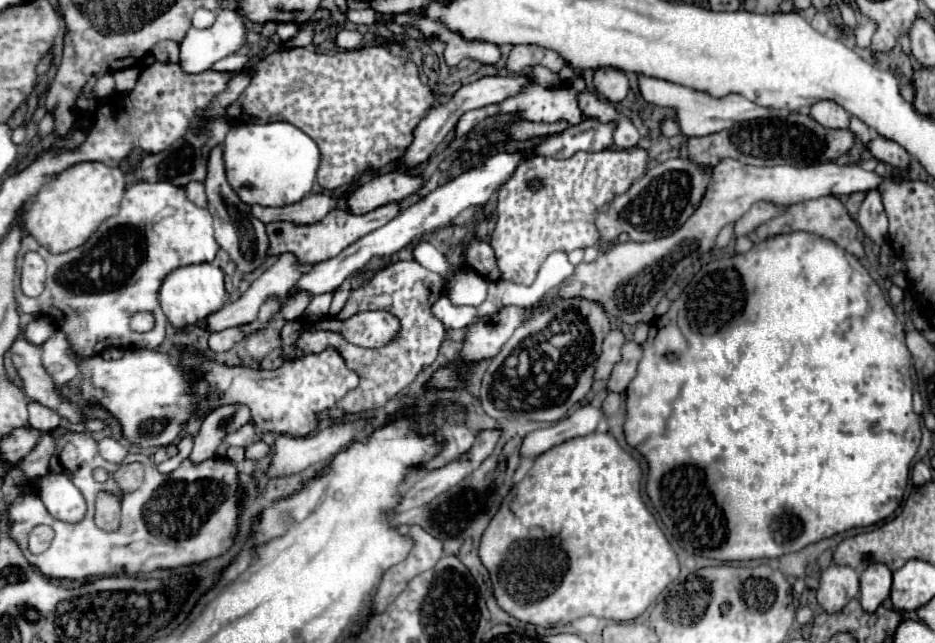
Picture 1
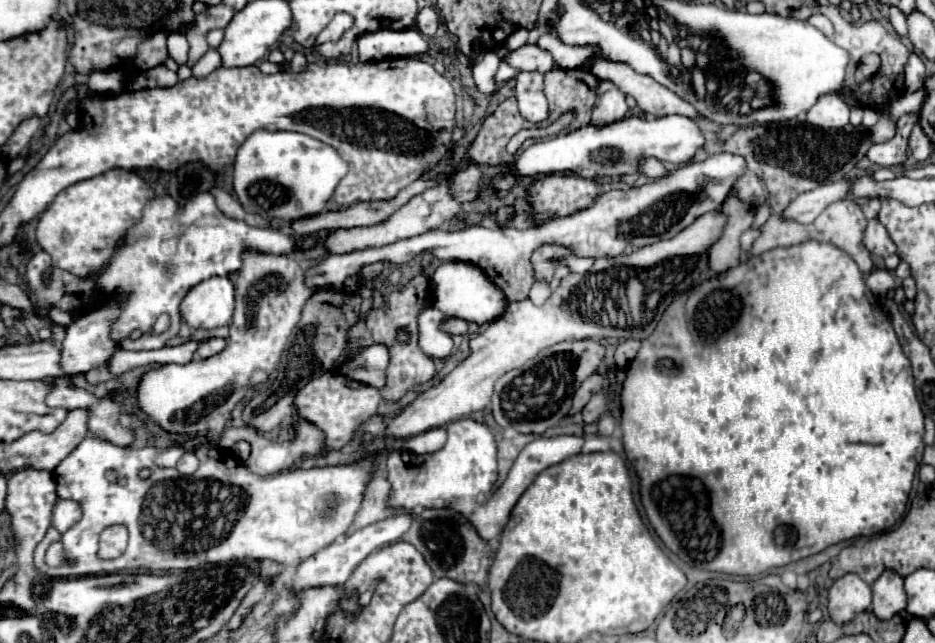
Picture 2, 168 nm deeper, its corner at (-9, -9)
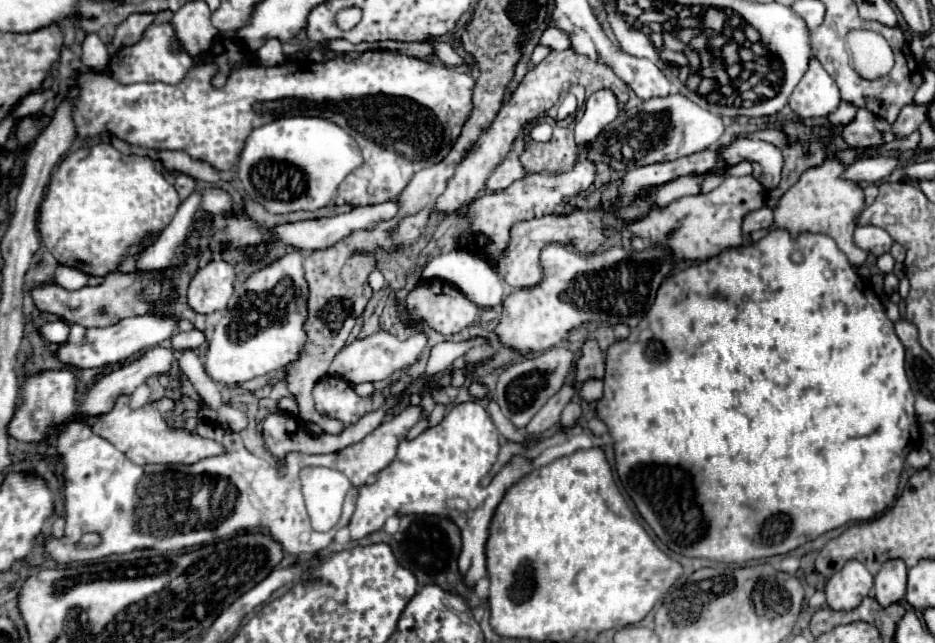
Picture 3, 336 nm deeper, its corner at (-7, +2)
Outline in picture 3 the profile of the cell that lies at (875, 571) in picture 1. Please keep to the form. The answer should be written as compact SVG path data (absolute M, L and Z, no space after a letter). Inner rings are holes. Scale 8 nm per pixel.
M890 559L882 565L880 573L874 577L874 597L882 607L904 599L906 573L908 569L902 559Z

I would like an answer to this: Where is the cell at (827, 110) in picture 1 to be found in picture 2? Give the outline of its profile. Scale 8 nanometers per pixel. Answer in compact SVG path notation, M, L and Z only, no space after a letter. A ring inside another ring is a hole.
M836 94L822 96L810 110L808 122L820 128L844 128L848 124L850 106Z

